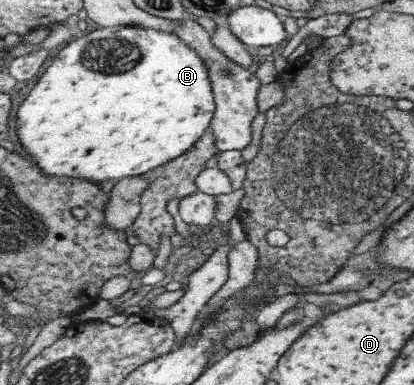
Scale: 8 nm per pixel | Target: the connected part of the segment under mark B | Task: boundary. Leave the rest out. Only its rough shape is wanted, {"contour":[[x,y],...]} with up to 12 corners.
{"contour":[[99,26],[17,111],[47,175],[123,180],[212,127],[177,33]]}

